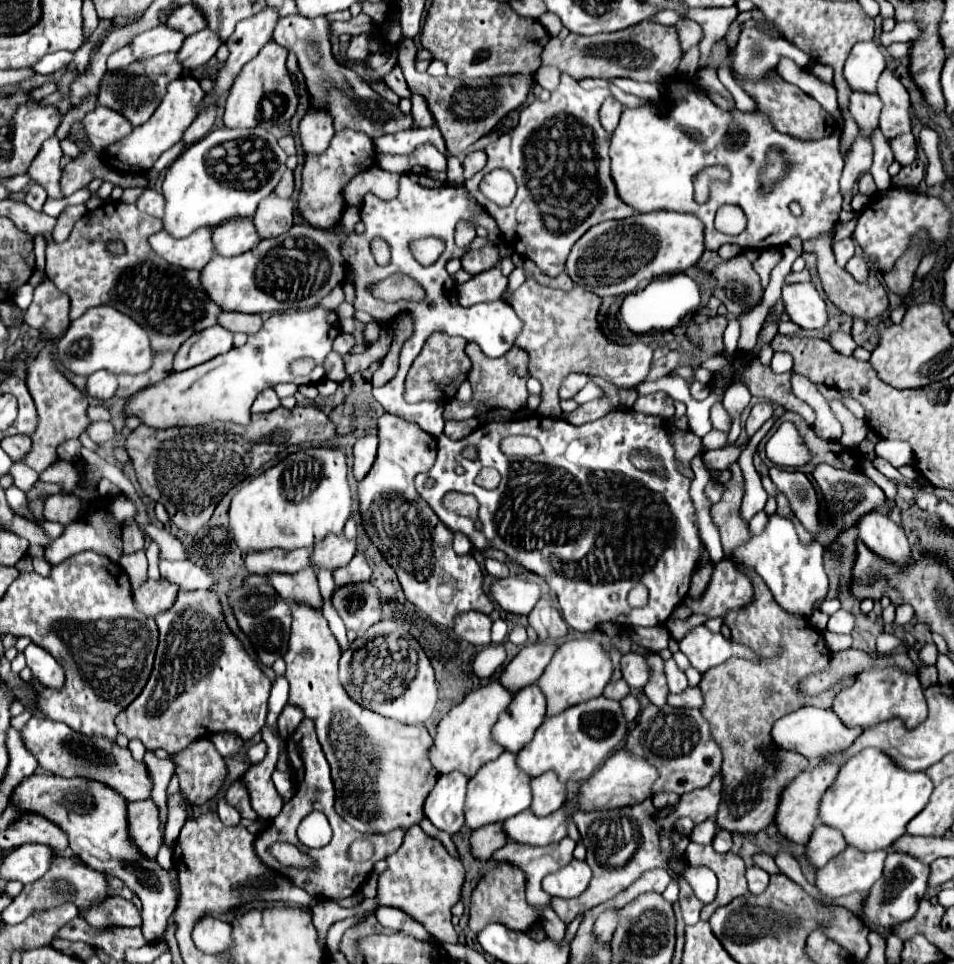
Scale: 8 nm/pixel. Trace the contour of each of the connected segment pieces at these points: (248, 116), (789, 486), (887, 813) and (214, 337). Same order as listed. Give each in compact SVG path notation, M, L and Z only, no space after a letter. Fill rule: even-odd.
M274 42L266 44L260 54L256 58L252 58L234 78L234 84L230 88L230 96L226 100L226 108L224 108L224 126L226 128L270 128L274 124L286 124L294 112L296 112L296 104L298 104L298 96L294 90L294 84L288 76L288 68L286 68L286 54L288 50L282 46L276 46ZM268 96L276 96L276 110L272 118L266 118L262 114L262 102Z
M770 468L770 478L776 484L776 488L788 498L796 518L816 538L820 532L820 516L818 516L820 504L818 504L818 494L812 482L806 478L806 474L798 470Z
M866 748L840 766L834 784L822 796L818 820L840 830L844 840L862 852L888 850L906 832L906 824L926 806L932 788L924 772L906 772L886 754Z
M212 326L202 330L200 334L192 334L176 352L174 356L174 370L188 370L192 366L204 364L216 358L222 352L232 348L232 332L224 330L222 326Z

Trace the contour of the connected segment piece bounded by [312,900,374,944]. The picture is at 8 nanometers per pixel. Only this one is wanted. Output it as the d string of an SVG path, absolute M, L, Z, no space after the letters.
M324 900L324 902L318 902L318 906L312 908L312 916L314 916L314 926L320 934L320 942L324 944L324 936L326 936L326 930L332 922L338 922L338 920L344 920L348 916L354 916L356 912L366 912L374 906L374 900L366 900L362 906L356 906L356 908L342 908L338 906L336 902L332 900Z

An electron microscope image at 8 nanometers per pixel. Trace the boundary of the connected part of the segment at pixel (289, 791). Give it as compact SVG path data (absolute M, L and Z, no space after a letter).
M274 770L274 774L272 774L272 782L274 782L274 786L276 786L276 790L278 790L278 794L282 796L284 802L288 802L288 800L296 794L296 786L294 786L290 774L284 774L284 772Z

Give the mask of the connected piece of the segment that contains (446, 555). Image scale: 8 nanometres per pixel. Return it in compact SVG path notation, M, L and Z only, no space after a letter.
M384 414L378 418L376 462L370 474L358 484L358 508L370 542L374 542L384 560L394 568L406 598L436 624L452 628L454 614L468 610L488 614L494 606L482 590L482 572L478 562L470 554L458 556L454 552L454 534L438 522L438 516L414 490L414 476L430 470L434 458L434 436L398 416Z

